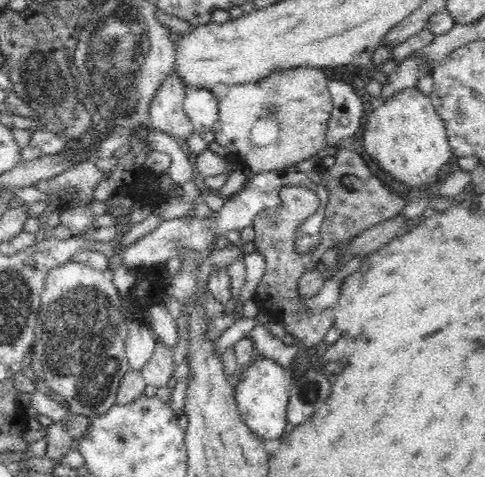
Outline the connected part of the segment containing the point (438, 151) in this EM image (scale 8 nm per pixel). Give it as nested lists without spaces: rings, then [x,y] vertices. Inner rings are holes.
[[[417,87],[407,88],[395,94],[369,114],[362,143],[367,155],[385,173],[388,173],[389,177],[393,177],[393,181],[397,181],[399,185],[405,185],[405,187],[436,188],[442,182],[441,168],[447,166],[449,159],[453,156],[441,116],[436,112],[430,96],[423,94]]]

